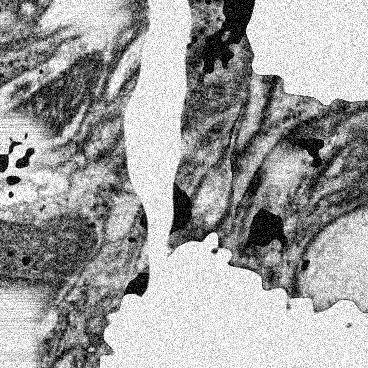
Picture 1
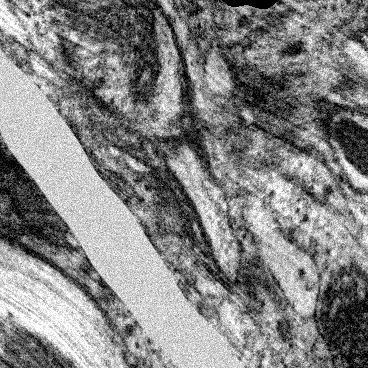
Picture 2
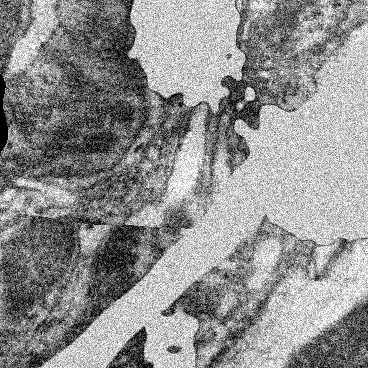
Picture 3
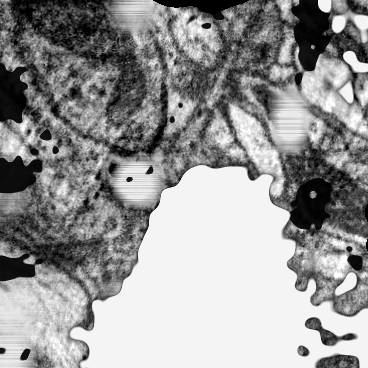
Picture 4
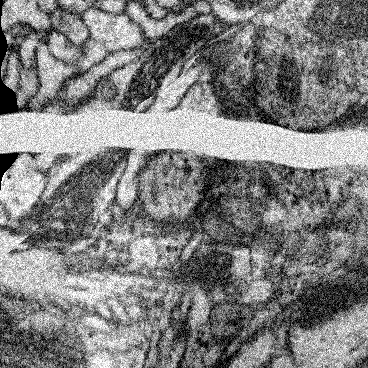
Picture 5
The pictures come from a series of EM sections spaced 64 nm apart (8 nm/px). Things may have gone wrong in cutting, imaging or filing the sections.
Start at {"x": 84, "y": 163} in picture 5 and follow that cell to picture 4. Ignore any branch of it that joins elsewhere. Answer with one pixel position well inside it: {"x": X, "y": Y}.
{"x": 339, "y": 195}

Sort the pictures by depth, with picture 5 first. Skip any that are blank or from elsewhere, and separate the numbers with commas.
5, 4, 1, 2, 3

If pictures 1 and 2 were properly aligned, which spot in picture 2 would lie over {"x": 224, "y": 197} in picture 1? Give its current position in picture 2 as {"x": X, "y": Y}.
{"x": 222, "y": 263}

